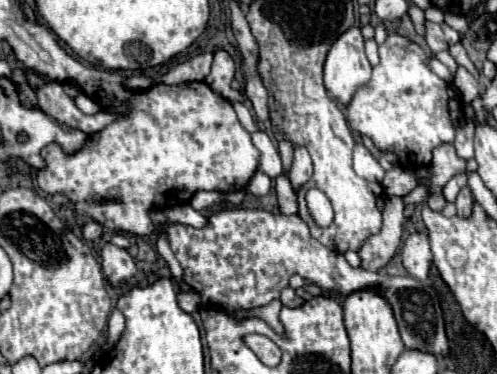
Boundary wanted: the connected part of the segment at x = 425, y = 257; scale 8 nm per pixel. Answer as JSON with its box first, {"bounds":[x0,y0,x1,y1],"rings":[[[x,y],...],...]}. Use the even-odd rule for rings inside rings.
{"bounds":[402,232,432,280],"rings":[[[414,232],[404,240],[402,264],[414,278],[418,280],[428,278],[428,270],[432,264],[432,250],[426,232]]]}

